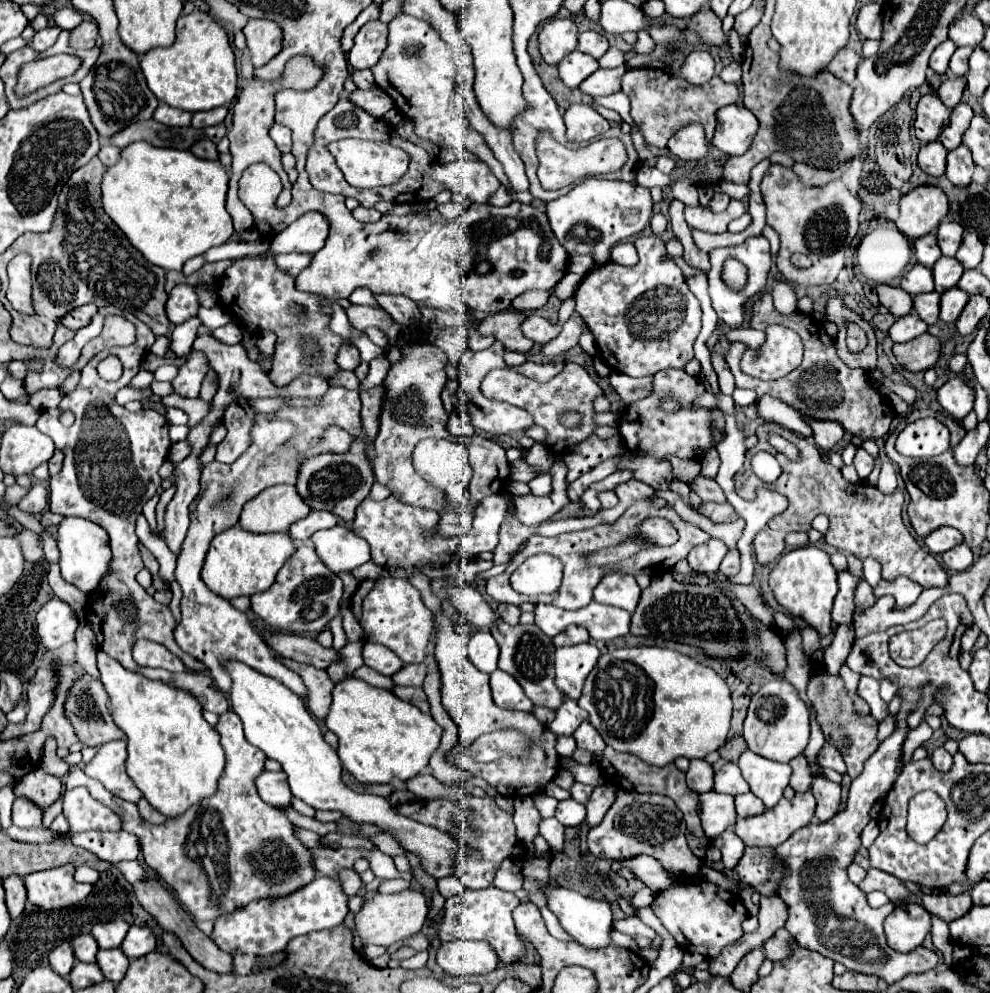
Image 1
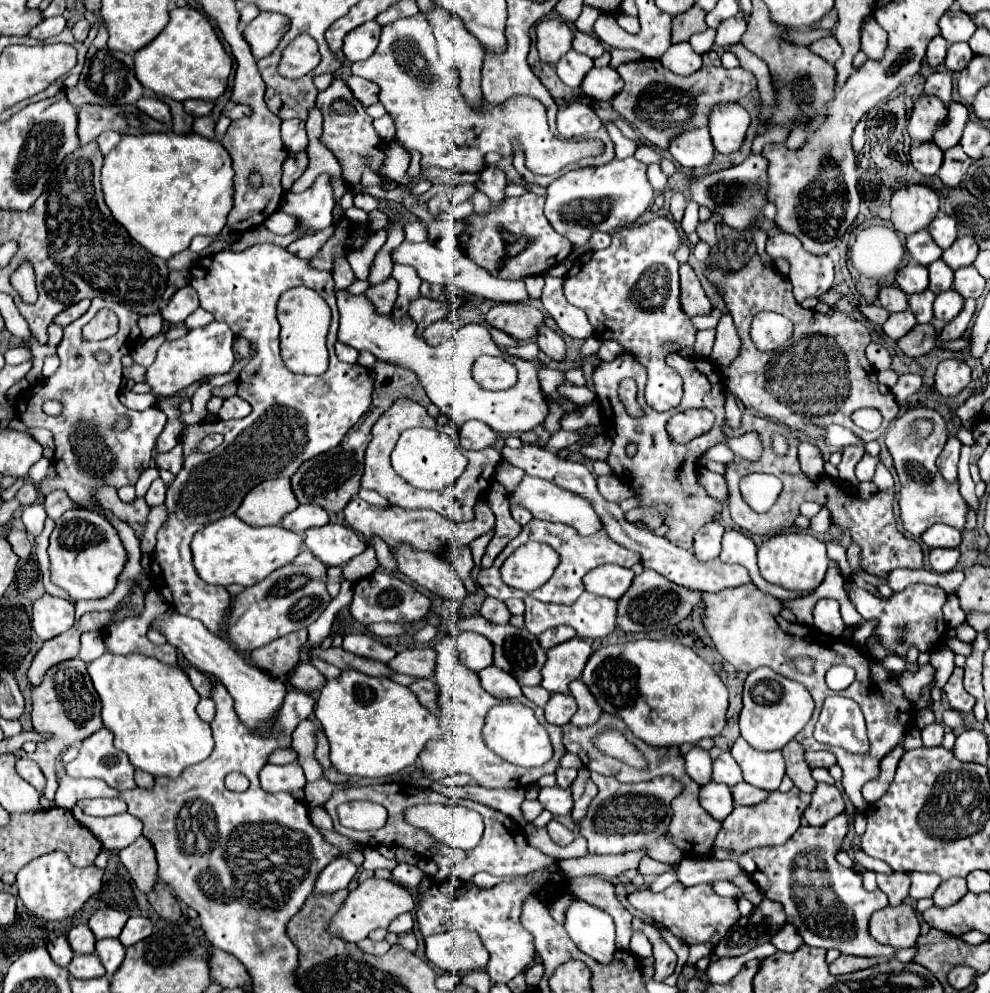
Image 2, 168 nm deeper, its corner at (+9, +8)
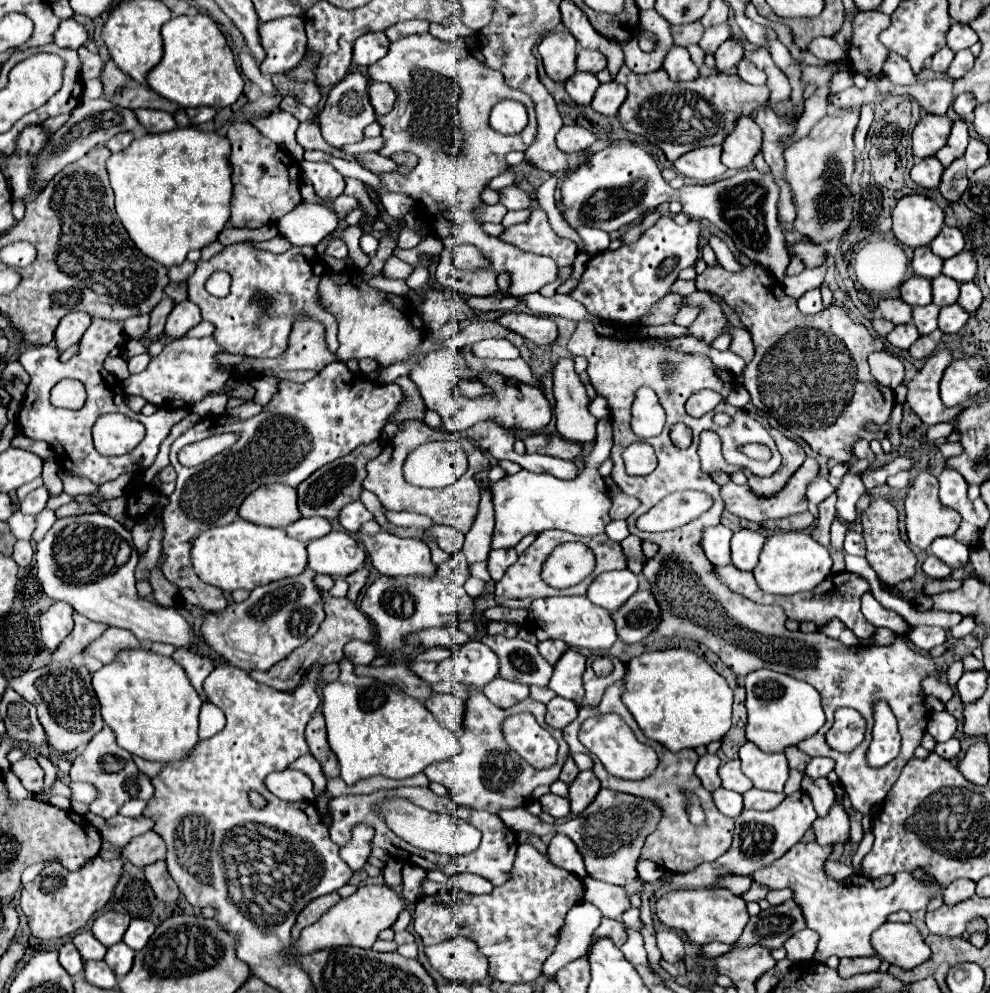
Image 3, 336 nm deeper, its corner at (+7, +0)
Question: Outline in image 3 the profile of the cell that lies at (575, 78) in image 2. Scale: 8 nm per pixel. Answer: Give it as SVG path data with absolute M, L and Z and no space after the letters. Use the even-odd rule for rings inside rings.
M578 72L574 76L570 76L570 80L564 82L564 88L566 92L570 94L570 98L576 102L576 104L590 104L592 102L592 96L598 88L598 78L596 74L590 74L590 72Z

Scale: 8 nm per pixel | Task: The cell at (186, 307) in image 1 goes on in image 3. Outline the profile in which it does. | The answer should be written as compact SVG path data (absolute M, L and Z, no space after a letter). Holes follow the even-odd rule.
M184 300L184 302L178 302L174 306L174 310L170 312L168 320L166 320L166 328L164 328L164 334L170 336L170 338L182 338L186 336L186 332L190 328L194 328L198 322L200 322L200 308L194 306L190 300Z

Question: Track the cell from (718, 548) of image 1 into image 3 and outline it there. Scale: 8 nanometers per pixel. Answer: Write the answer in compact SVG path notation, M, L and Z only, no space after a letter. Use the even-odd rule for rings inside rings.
M718 524L714 528L704 528L700 546L702 546L706 558L714 566L730 564L730 538L732 538L732 530L726 528L724 524Z

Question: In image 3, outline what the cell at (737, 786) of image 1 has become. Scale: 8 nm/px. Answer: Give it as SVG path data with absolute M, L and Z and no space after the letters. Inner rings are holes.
M730 760L730 762L722 764L718 774L722 778L722 788L726 788L726 790L744 794L746 790L752 788L752 782L740 770L740 760Z

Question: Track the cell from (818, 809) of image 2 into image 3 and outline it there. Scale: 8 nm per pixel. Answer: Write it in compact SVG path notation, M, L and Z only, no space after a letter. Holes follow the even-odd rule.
M834 802L834 806L830 808L830 812L824 818L816 818L814 822L814 836L816 842L826 846L826 844L846 844L848 842L848 832L850 832L850 822L848 822L848 814L844 810L842 804Z

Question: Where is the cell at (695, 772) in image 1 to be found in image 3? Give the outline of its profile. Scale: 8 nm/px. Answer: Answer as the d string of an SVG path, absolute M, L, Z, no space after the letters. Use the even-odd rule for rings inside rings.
M704 754L698 758L696 764L696 776L700 778L702 786L708 792L714 792L720 786L720 776L718 776L718 766L720 766L720 758L716 754Z

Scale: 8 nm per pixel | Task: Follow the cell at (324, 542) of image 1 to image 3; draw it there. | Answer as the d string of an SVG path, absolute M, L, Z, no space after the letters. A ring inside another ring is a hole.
M332 530L324 538L308 542L308 566L316 574L348 576L364 564L366 552L354 540L354 536Z

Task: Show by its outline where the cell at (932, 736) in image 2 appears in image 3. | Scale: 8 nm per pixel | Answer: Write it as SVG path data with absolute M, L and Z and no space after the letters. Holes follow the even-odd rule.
M944 710L944 712L936 712L936 714L930 714L930 720L928 720L928 732L932 734L932 738L936 740L936 744L940 742L946 742L954 736L956 732L956 720Z

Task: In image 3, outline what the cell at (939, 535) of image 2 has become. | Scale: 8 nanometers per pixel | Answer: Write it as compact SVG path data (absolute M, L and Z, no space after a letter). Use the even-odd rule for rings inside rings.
M944 536L934 540L934 544L930 546L930 552L940 558L942 562L946 562L950 568L962 568L968 562L968 554L970 548L966 548L966 544L954 540L954 536Z

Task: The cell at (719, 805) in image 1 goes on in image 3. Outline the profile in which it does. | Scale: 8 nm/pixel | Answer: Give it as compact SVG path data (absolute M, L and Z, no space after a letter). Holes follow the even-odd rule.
M718 788L712 792L714 796L714 804L718 806L718 810L724 814L724 816L730 816L730 818L738 818L740 812L742 812L742 794L736 794L736 792L730 792L730 790L724 790L724 788Z

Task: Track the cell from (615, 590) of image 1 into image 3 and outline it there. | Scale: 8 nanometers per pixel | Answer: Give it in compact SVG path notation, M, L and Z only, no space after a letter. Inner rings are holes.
M614 570L600 574L588 586L588 598L610 612L618 610L638 590L638 578L630 570Z

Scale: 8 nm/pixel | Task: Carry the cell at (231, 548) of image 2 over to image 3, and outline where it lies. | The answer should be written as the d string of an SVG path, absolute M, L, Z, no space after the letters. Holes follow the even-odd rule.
M236 520L236 522L228 524L228 526L210 528L210 530L202 532L194 540L194 548L190 550L190 558L192 558L194 572L198 574L198 578L202 578L204 584L220 588L222 592L232 592L236 588L254 590L254 588L270 584L274 580L296 576L308 564L306 562L306 544L304 542L298 542L298 540L290 538L286 534L286 530L282 530L282 528L262 528L262 526L256 526L252 522L246 522L246 520Z

